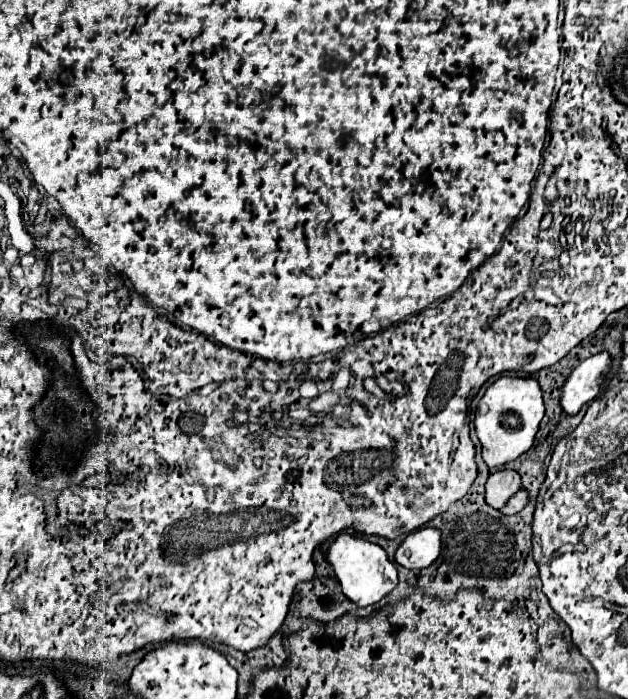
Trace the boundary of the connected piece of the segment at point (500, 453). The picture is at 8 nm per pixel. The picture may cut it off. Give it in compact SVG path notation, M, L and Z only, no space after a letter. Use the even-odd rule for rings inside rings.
M501 376L485 392L475 412L475 430L481 442L483 460L489 468L499 468L525 454L535 440L539 422L545 414L543 392L535 378Z

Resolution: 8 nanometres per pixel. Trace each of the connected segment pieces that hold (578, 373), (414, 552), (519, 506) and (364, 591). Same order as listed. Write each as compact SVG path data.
M601 350L599 354L583 360L567 378L561 394L561 406L565 414L577 414L583 404L595 400L603 386L605 376L611 370L611 354Z
M423 526L403 540L403 544L395 552L395 562L411 570L421 570L435 562L439 552L441 552L441 530Z
M521 488L517 494L513 494L513 496L509 498L509 502L505 504L503 512L507 512L507 514L517 514L517 512L521 512L521 510L525 508L527 500L529 500L529 492Z
M339 534L327 552L327 560L335 570L335 576L343 588L343 594L357 606L369 606L369 604L379 602L399 582L397 580L397 564L387 558L387 552L381 546L369 542L361 536Z

